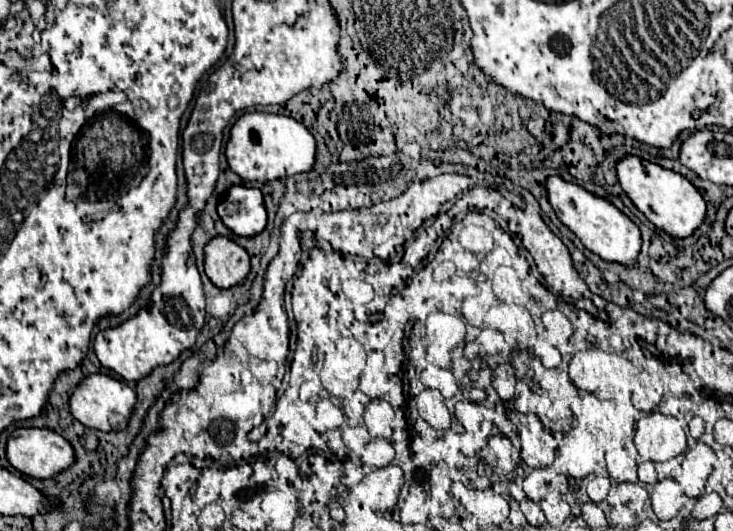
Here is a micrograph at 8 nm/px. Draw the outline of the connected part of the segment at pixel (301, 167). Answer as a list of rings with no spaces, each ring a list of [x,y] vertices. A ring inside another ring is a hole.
[[[248,112],[232,126],[226,146],[226,158],[232,172],[248,182],[268,182],[310,172],[316,162],[316,140],[308,128],[294,118],[266,112]]]

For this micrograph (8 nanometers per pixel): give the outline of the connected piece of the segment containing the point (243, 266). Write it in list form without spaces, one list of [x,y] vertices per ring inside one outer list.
[[[214,238],[204,252],[204,270],[214,286],[232,288],[244,284],[250,274],[250,256],[242,246],[228,238]]]

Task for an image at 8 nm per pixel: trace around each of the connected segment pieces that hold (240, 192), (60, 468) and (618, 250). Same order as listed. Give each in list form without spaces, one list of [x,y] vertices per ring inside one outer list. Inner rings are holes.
[[[232,186],[228,190],[228,200],[238,204],[238,216],[224,216],[224,206],[218,206],[218,214],[222,222],[236,234],[236,236],[258,236],[266,228],[266,208],[258,188],[246,186]]]
[[[18,428],[16,432],[12,432],[12,436],[8,438],[6,456],[18,472],[22,472],[30,478],[38,478],[38,480],[54,478],[76,462],[72,444],[66,438],[62,438],[60,434],[46,430],[46,428],[44,430],[40,430],[40,428]]]
[[[558,176],[548,178],[546,188],[548,188],[548,200],[550,200],[558,220],[564,226],[568,226],[570,232],[574,232],[590,252],[598,254],[604,262],[616,262],[626,268],[636,266],[638,254],[642,250],[642,238],[640,238],[638,226],[628,216],[624,216],[608,200],[596,198],[594,194],[586,192],[584,188],[564,182]]]

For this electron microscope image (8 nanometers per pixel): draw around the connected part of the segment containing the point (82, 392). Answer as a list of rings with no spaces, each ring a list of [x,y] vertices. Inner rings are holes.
[[[92,374],[82,380],[82,384],[74,390],[70,396],[70,412],[76,420],[80,420],[84,426],[102,430],[102,432],[114,432],[114,430],[126,430],[132,410],[136,406],[136,392],[128,388],[124,382],[114,380],[106,374]]]

